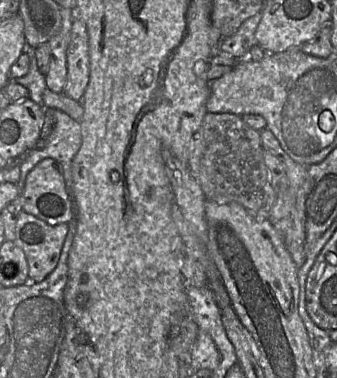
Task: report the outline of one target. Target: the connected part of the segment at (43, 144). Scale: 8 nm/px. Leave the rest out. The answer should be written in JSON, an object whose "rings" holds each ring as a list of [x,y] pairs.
{"rings":[[[55,109],[54,117],[55,126],[48,138],[40,141],[39,145],[20,161],[20,178],[17,186],[21,195],[29,172],[42,160],[52,158],[61,164],[66,189],[73,200],[72,161],[81,147],[80,122],[58,109]]]}

